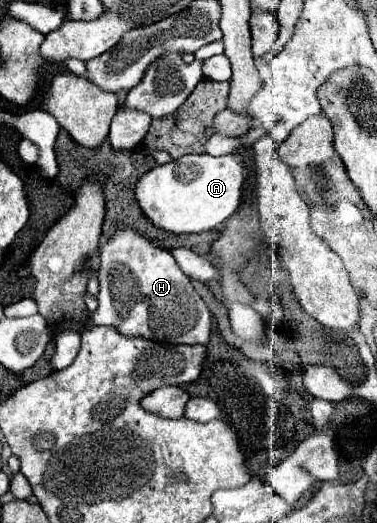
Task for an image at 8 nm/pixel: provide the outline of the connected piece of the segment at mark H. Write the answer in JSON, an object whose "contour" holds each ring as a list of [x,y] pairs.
{"contour":[[[119,228],[99,246],[99,308],[91,314],[93,324],[107,324],[125,336],[141,336],[147,340],[169,344],[207,344],[211,334],[211,312],[179,268],[173,254],[155,240],[143,236],[135,228]]]}

